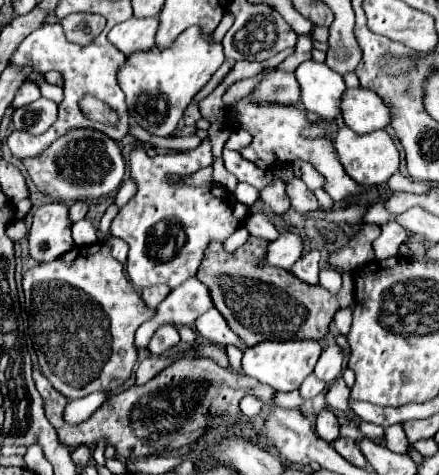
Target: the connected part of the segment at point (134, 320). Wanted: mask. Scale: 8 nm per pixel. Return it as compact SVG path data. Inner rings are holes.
M89 244L89 246L75 246L73 250L69 250L67 254L63 254L63 258L59 258L59 262L49 262L49 264L39 264L35 268L31 268L25 276L23 276L23 292L25 292L25 308L29 312L29 336L33 340L33 348L37 354L37 364L39 370L43 372L43 376L51 382L51 386L55 390L59 390L63 396L67 396L69 400L73 398L83 398L87 394L93 392L115 392L119 386L123 386L133 370L133 364L137 362L137 350L135 350L135 330L149 318L155 316L155 308L147 308L145 302L141 300L141 296L137 294L137 290L133 288L133 284L129 282L129 278L125 276L125 268L121 262L117 262L111 256L111 246L107 244Z

